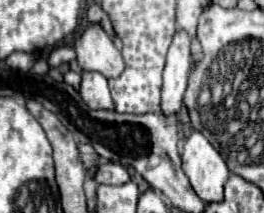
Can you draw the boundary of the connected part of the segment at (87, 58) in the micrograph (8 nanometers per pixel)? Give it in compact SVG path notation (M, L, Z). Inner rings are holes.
M87 23L85 31L75 41L77 63L81 69L99 71L105 77L119 77L125 69L121 51L105 33L101 23Z

